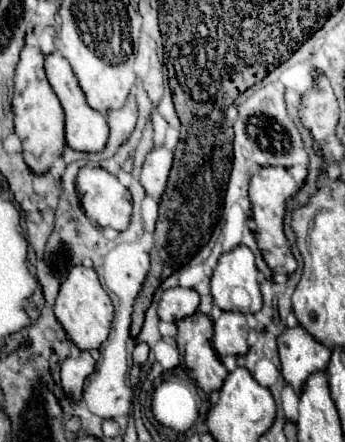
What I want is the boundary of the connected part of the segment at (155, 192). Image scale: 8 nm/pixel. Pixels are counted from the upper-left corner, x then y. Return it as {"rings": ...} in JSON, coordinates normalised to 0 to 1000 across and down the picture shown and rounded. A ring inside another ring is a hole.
{"rings":[[[472,330],[449,335],[414,371],[409,421],[414,421],[420,439],[438,443],[449,457],[461,457],[461,448],[478,439],[496,371],[501,371],[501,348]]]}

